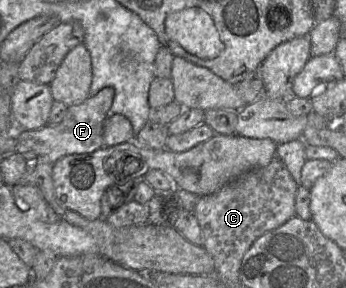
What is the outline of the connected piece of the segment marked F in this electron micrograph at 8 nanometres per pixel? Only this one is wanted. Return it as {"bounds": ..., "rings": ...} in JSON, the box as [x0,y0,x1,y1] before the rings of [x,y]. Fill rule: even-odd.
{"bounds":[16,87,114,163],"rings":[[[105,87],[96,95],[89,96],[78,105],[68,107],[67,113],[57,125],[45,125],[37,130],[16,130],[16,152],[34,152],[47,157],[49,162],[55,163],[66,155],[91,153],[103,147],[103,131],[114,98],[114,89]]]}

